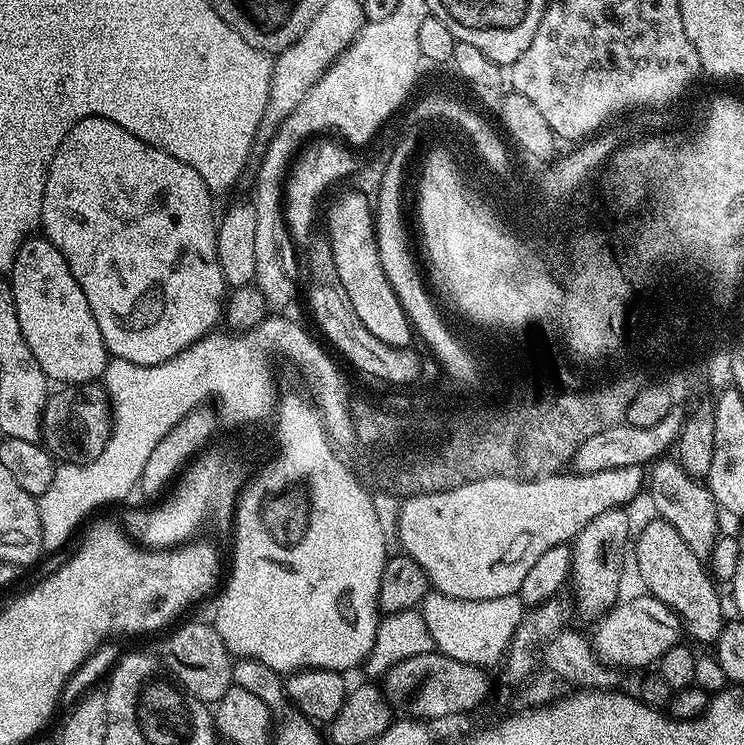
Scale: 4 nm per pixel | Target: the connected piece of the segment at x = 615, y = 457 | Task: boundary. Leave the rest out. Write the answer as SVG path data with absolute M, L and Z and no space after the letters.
M673 410L662 418L655 426L634 426L627 422L610 426L608 429L591 435L578 447L576 456L571 461L571 467L577 473L594 474L602 470L618 470L626 466L648 466L657 458L663 457L668 447L675 445L680 438L682 416L679 411Z

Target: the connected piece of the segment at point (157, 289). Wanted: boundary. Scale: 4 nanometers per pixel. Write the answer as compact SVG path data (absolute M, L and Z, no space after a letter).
M104 116L80 120L58 146L48 167L39 227L68 259L102 330L104 344L115 359L161 364L174 359L221 323L226 285L216 257L218 216L212 213L212 200L213 193L202 182L198 170L139 140Z

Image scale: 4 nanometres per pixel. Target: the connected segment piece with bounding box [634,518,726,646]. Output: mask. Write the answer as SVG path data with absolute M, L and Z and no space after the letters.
M652 518L641 530L640 537L637 540L635 537L634 548L635 544L636 568L640 571L641 582L648 587L645 588L647 595L658 598L667 608L673 608L687 635L689 632L700 644L715 645L724 629L726 615L705 561L696 557L678 530L661 518Z

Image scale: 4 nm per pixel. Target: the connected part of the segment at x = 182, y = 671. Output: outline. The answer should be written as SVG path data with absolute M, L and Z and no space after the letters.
M211 623L184 624L164 644L163 667L176 675L174 680L179 687L209 706L222 699L233 685L233 663L233 657Z

